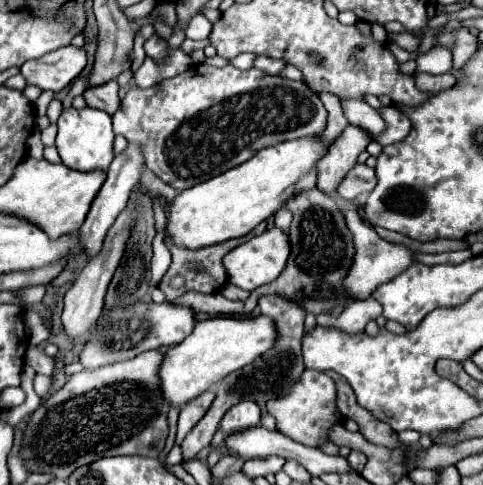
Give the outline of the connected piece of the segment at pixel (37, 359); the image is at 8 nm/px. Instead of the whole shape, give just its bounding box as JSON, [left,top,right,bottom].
[26,349,56,375]

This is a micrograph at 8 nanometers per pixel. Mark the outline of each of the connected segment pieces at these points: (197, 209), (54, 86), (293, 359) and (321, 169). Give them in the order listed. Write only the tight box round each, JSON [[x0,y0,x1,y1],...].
[[166,137,324,247],[20,47,88,91],[182,295,304,461],[318,125,370,193]]

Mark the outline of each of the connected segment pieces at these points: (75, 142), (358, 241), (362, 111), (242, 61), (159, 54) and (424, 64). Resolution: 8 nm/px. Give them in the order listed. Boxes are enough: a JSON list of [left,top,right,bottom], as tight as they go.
[[56,109,114,171],[342,203,414,301],[342,99,384,139],[232,53,256,69],[144,35,168,61],[416,45,452,75]]

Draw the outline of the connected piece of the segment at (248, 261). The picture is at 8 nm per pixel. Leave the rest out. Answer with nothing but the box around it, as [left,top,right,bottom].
[222,227,292,291]

